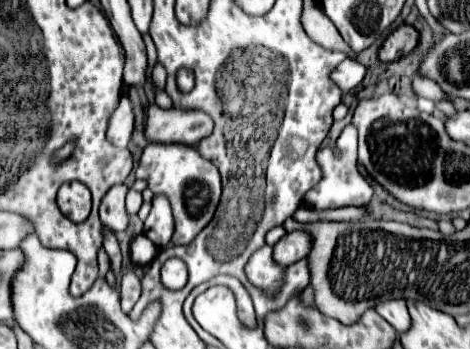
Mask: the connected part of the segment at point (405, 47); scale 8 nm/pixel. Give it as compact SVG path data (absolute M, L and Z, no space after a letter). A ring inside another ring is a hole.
M401 25L387 37L383 47L379 49L379 59L397 61L409 55L417 45L419 45L419 31L413 25Z

